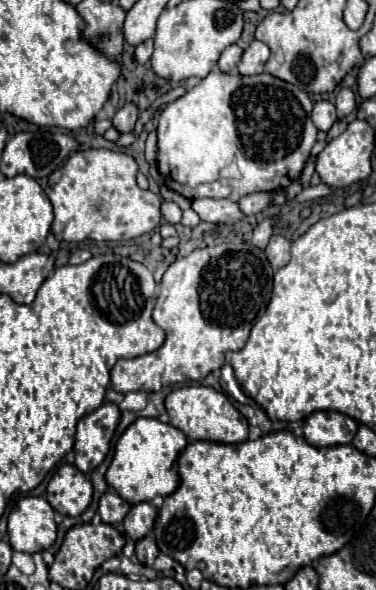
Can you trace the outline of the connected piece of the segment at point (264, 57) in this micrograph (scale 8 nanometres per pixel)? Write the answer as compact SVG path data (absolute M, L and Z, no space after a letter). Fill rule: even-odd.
M250 41L250 45L244 49L242 53L242 59L238 63L238 71L242 75L258 75L258 73L264 73L264 65L268 61L268 55L270 55L270 49L260 43L260 41Z

